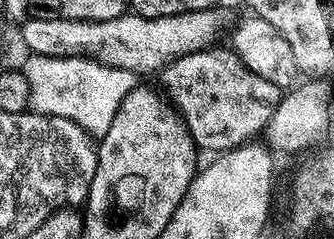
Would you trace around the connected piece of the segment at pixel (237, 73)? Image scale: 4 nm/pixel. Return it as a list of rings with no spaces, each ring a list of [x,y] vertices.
[[[214,49],[180,56],[160,72],[165,97],[181,115],[194,145],[202,152],[234,150],[257,139],[257,134],[269,127],[272,112],[276,112],[284,97],[283,87],[256,76],[256,72],[244,65],[231,49]]]

